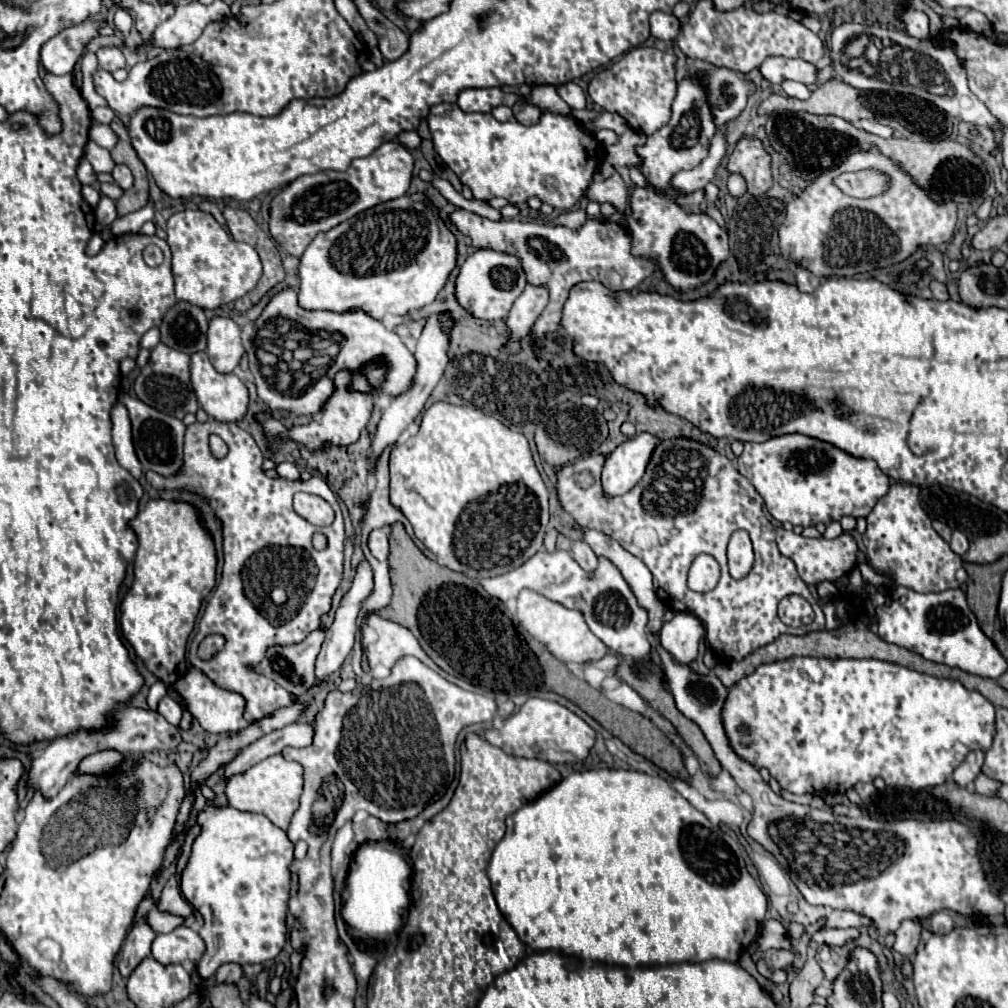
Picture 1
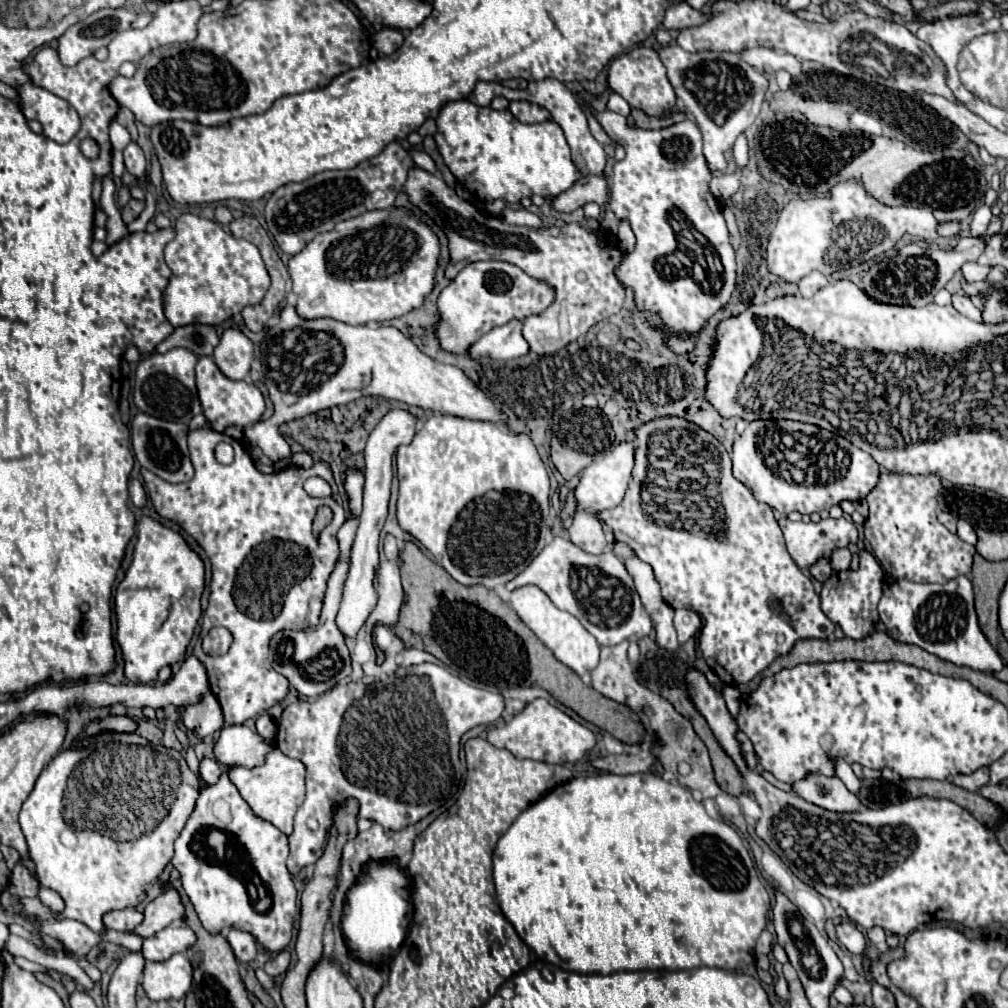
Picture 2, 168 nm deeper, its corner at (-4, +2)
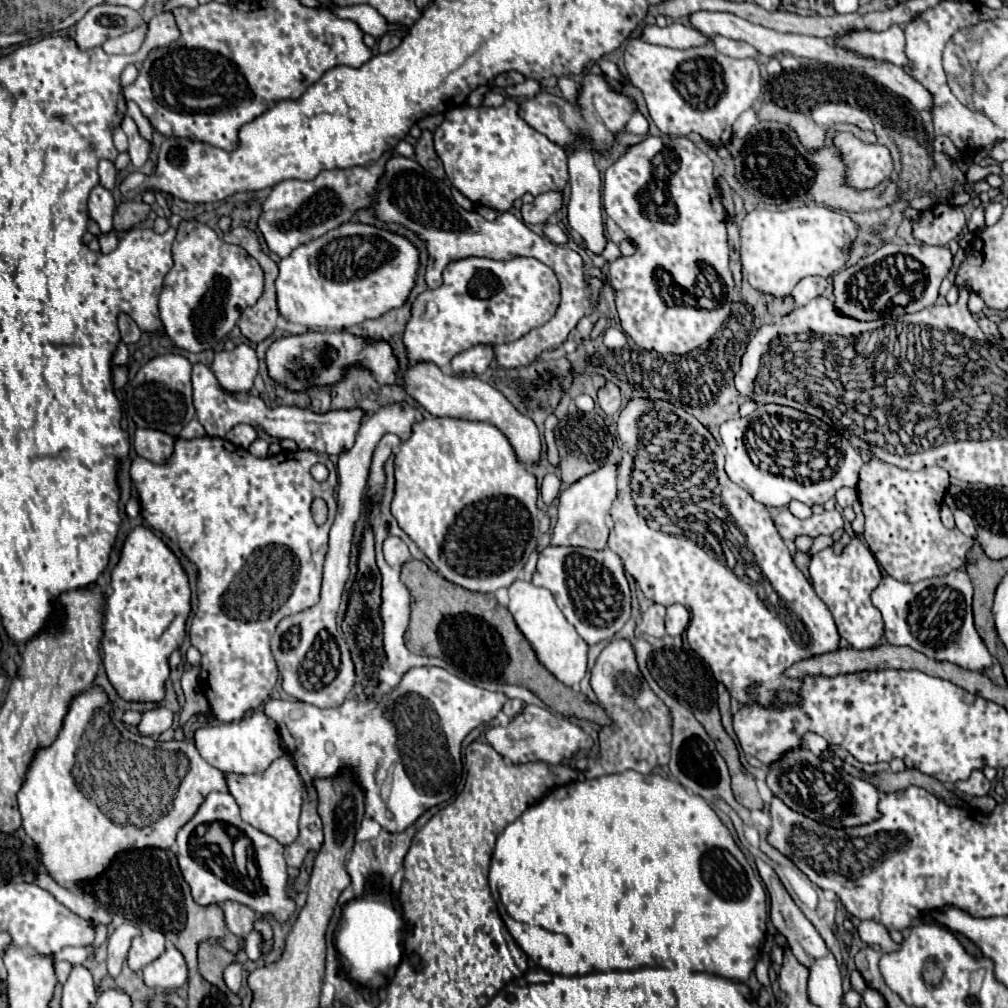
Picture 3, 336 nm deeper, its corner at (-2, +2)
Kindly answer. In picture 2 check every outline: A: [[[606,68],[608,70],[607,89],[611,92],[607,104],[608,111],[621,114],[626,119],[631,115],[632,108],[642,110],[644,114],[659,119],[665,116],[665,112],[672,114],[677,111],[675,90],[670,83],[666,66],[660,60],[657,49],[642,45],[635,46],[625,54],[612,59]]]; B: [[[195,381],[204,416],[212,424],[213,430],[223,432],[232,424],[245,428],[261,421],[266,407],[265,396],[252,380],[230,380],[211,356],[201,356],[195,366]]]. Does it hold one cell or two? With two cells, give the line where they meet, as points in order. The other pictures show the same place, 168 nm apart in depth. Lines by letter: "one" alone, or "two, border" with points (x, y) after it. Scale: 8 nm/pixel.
A: two, border (611, 93), (613, 91), (617, 93), (631, 108)
B: one

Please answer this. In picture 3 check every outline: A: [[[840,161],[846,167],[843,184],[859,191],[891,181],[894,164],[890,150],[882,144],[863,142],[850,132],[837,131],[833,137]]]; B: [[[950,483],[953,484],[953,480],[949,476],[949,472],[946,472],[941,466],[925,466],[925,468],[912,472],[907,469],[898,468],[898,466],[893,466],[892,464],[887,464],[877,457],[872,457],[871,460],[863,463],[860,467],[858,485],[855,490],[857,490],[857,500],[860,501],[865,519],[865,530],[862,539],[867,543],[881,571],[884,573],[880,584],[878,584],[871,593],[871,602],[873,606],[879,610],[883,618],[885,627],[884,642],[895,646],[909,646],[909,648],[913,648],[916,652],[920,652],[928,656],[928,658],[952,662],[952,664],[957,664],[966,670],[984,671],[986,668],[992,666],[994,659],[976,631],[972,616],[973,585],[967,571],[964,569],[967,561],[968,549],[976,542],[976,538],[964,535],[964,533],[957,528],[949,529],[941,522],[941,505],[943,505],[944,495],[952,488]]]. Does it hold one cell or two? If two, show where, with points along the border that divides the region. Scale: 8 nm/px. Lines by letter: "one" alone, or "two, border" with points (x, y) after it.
A: one
B: two, border (963, 568), (952, 569), (942, 575), (934, 575), (914, 582), (898, 580), (884, 574)

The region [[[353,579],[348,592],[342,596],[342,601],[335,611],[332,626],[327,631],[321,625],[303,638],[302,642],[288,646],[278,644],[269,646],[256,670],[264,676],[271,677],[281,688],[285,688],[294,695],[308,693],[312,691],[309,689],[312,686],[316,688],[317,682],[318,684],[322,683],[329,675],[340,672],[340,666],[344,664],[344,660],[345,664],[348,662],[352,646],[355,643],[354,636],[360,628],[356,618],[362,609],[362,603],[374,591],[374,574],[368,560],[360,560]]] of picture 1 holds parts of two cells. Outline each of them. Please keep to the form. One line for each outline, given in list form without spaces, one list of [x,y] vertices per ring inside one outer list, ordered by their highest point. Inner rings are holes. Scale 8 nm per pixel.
[[[360,560],[353,579],[348,592],[342,596],[342,601],[340,601],[340,605],[335,611],[334,621],[326,632],[319,656],[317,657],[315,673],[318,684],[325,681],[329,675],[340,672],[340,666],[344,664],[344,660],[345,664],[348,662],[350,652],[353,649],[352,646],[355,643],[354,636],[356,636],[357,630],[360,628],[359,621],[356,618],[358,618],[358,613],[362,609],[362,603],[374,591],[374,574],[368,560]]]
[[[321,625],[317,630],[310,632],[306,638],[303,638],[302,642],[288,646],[278,644],[269,646],[256,670],[264,676],[271,677],[281,688],[285,688],[294,695],[312,691],[309,688],[317,686],[315,668],[326,632]]]

